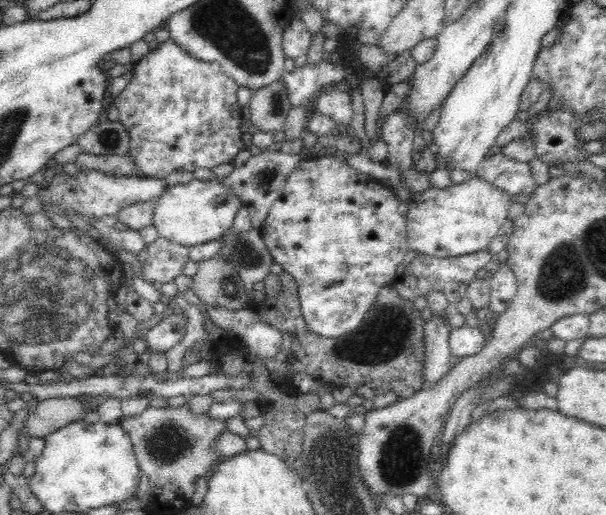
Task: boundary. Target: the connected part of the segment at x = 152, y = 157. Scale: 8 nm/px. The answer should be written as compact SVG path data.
M172 38L160 43L159 47L150 51L146 56L135 63L131 81L117 96L108 98L116 106L119 113L119 122L126 128L130 136L129 156L136 162L136 168L140 168L140 174L145 178L163 179L178 169L186 172L194 172L196 168L211 169L220 164L230 163L238 155L239 151L244 149L242 140L242 131L240 125L244 121L242 117L242 108L238 105L236 93L238 91L236 82L229 78L218 62L205 62L192 57L187 51L184 51Z

